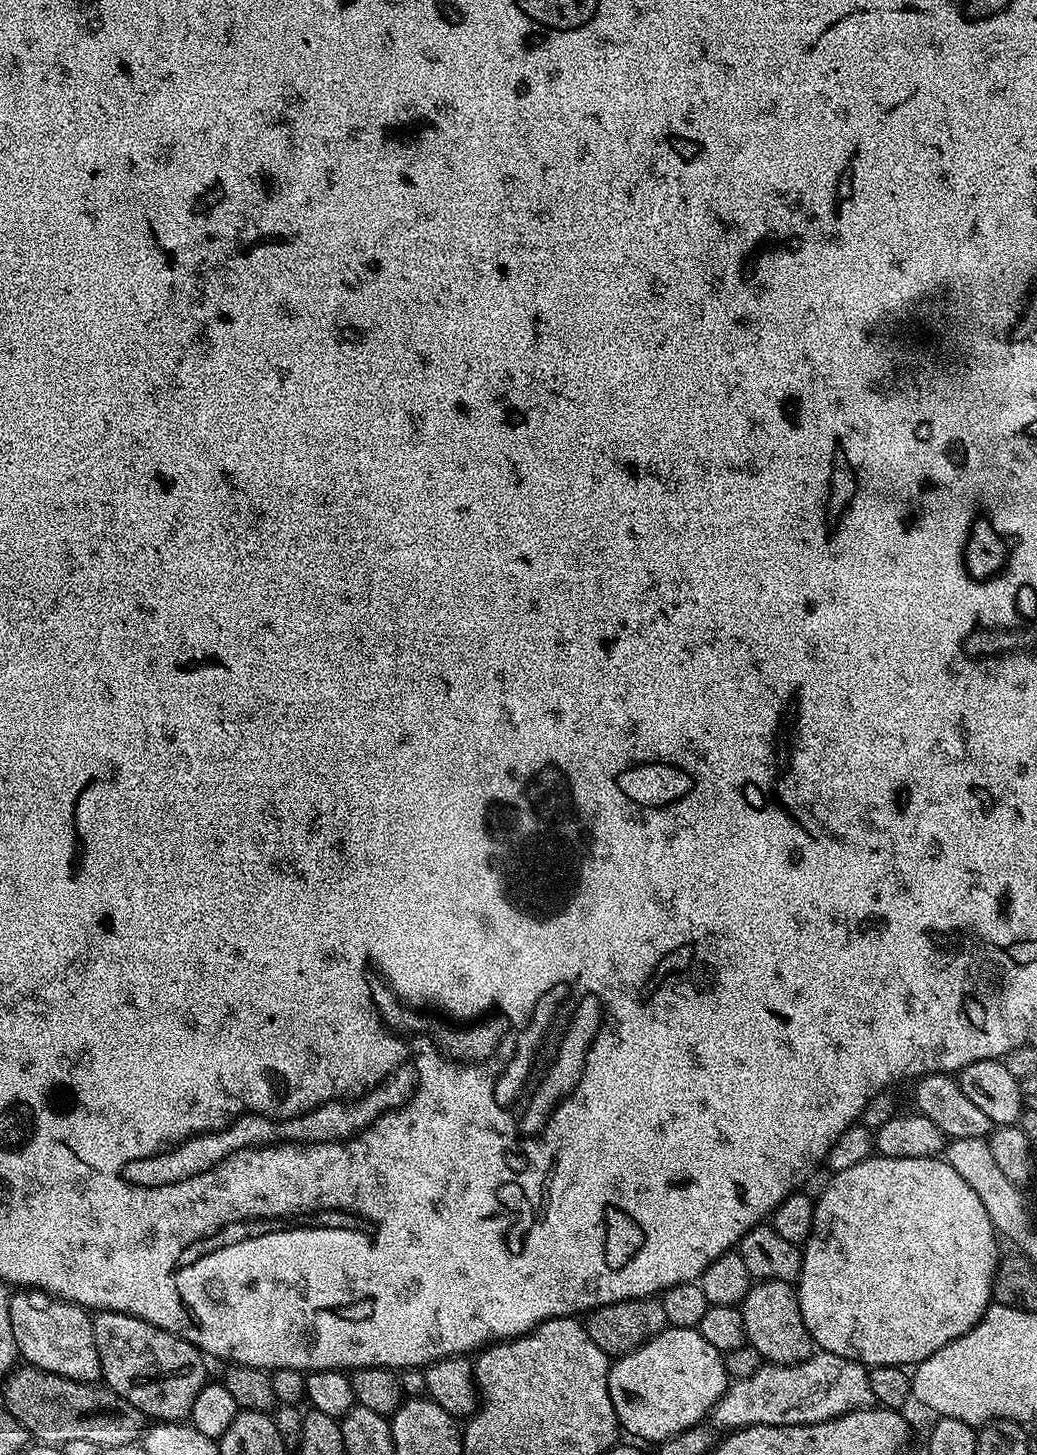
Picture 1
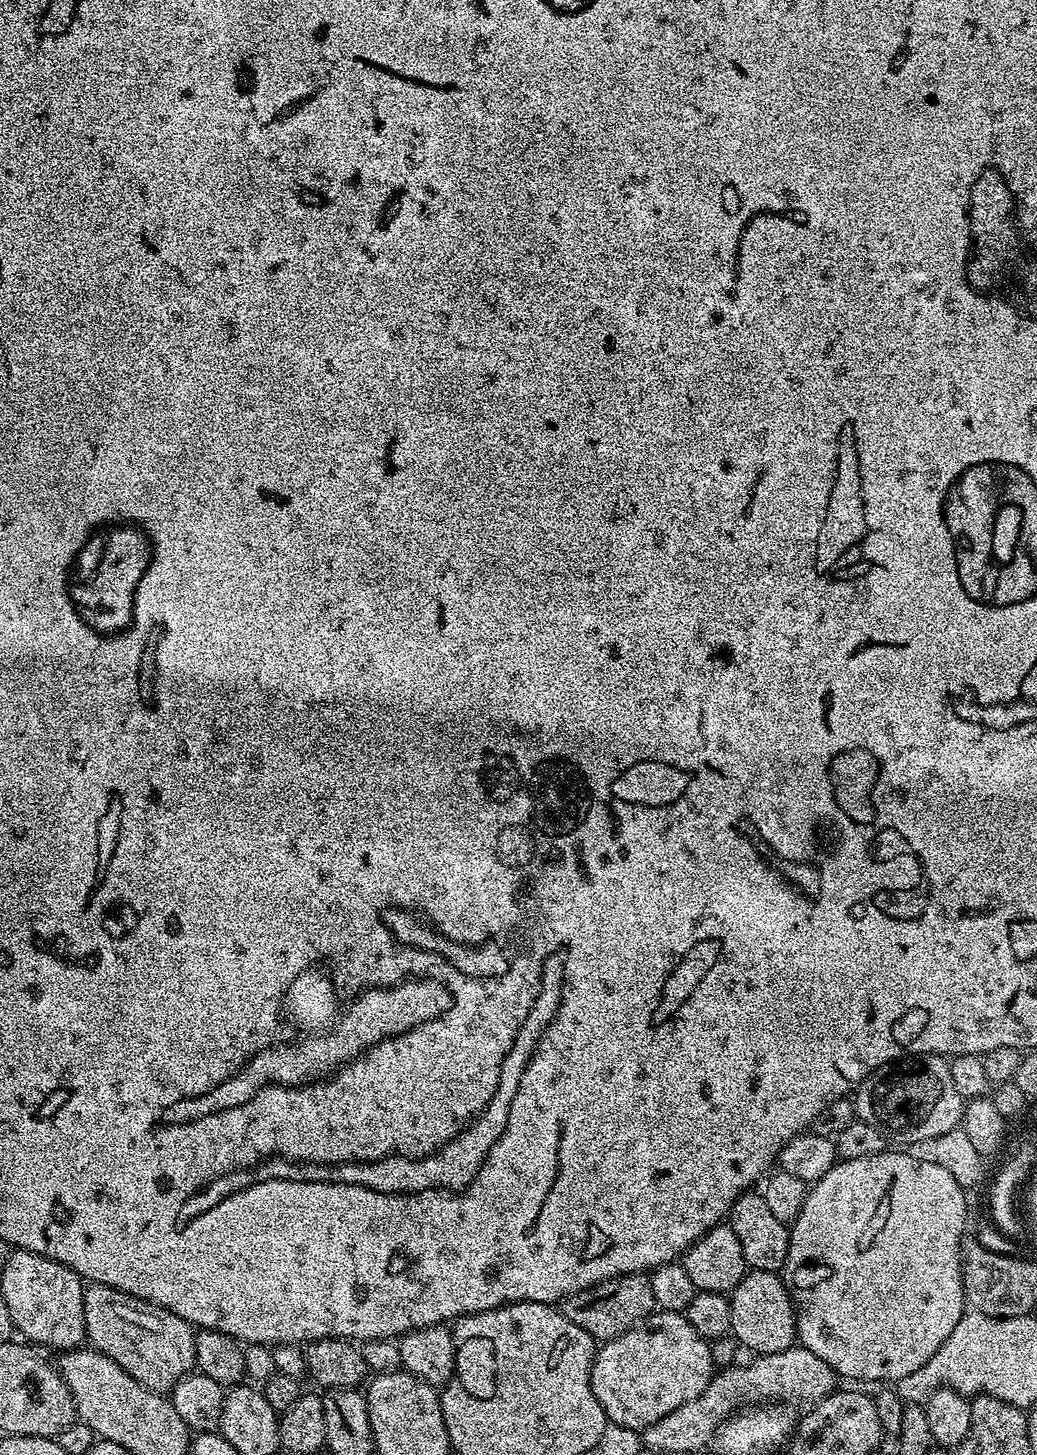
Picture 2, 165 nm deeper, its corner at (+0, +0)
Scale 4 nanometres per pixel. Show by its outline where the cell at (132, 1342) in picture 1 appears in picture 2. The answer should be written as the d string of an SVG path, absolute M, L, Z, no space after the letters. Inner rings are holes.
M88 1284L84 1289L84 1317L87 1343L97 1352L105 1352L122 1370L126 1370L126 1374L130 1374L130 1378L134 1378L134 1382L146 1386L152 1392L171 1393L172 1387L183 1376L191 1376L196 1368L196 1332L193 1325L178 1318L178 1314L167 1312L165 1308L157 1308L155 1304L148 1304L110 1286Z

